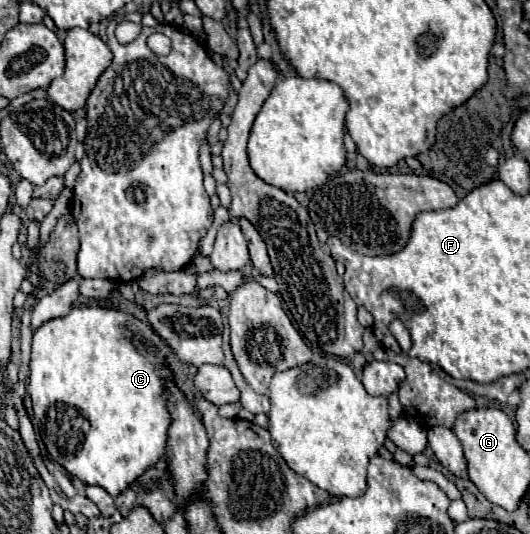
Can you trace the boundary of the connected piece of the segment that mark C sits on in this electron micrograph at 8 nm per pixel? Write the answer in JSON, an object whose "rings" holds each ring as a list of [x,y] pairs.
{"rings":[[[100,306],[72,308],[68,316],[52,318],[34,330],[28,394],[48,456],[80,482],[98,484],[110,496],[126,490],[166,450],[166,430],[170,426],[162,378],[166,356],[166,342],[150,326],[134,320],[128,312]]]}

